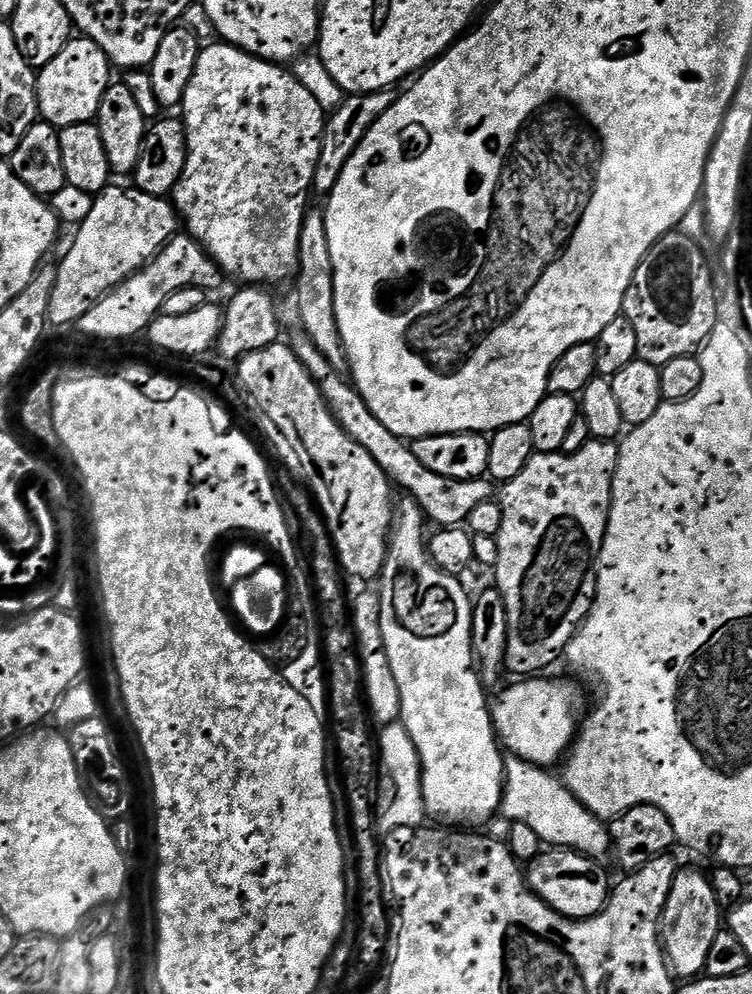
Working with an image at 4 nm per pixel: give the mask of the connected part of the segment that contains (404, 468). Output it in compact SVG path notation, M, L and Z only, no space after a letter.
M301 338L297 344L294 344L294 351L302 362L302 366L306 366L308 373L318 381L320 393L327 402L328 409L332 411L334 418L342 426L342 430L346 430L346 434L350 434L350 438L354 438L354 442L358 442L358 446L362 446L362 450L366 450L366 454L370 454L370 458L374 458L374 462L378 462L380 469L386 473L389 481L397 489L405 488L408 491L405 493L416 501L416 505L424 511L425 517L431 523L433 520L436 526L446 528L463 525L470 518L470 514L474 514L474 510L478 506L482 506L482 502L493 499L492 487L494 484L491 479L442 478L442 474L434 474L434 470L426 470L426 466L422 466L422 462L418 462L418 458L414 458L409 441L390 434L390 430L386 430L386 426L382 426L382 422L378 422L378 418L374 418L370 406L366 406L366 402L355 387L345 377L345 381L340 377L343 375L333 369L332 363L324 357L322 350L318 350L312 345L311 340Z

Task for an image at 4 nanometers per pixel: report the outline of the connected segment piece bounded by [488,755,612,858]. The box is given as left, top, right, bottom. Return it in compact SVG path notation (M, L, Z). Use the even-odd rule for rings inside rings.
M509 755L504 761L504 800L500 804L502 816L493 817L488 824L488 834L496 841L506 842L514 824L525 824L538 834L545 845L556 850L575 850L585 856L601 858L609 855L612 847L610 828L559 779L556 780L537 764L528 764L522 758Z

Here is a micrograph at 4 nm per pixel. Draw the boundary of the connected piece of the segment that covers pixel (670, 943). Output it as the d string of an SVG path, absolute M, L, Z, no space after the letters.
M681 867L674 878L674 886L670 886L670 898L666 898L660 919L660 943L668 967L677 977L684 976L680 978L699 977L704 972L710 946L721 930L722 909L711 879L696 868Z

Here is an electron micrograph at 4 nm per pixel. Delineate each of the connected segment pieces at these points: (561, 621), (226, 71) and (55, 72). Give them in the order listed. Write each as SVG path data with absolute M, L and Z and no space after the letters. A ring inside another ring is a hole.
M588 439L582 446L582 450L577 452L536 452L530 462L522 470L519 480L507 481L506 488L508 492L499 493L498 503L504 508L502 516L502 530L496 535L498 542L498 562L494 569L494 584L504 593L506 602L506 614L508 615L508 641L506 642L506 658L504 659L507 671L509 673L517 672L515 675L520 678L532 678L543 668L548 668L556 659L561 659L562 653L567 649L568 644L574 638L574 634L579 630L584 619L587 618L592 604L596 600L596 559L600 556L602 542L606 534L606 526L610 518L612 509L612 487L614 486L614 474L618 466L620 457L619 443L611 440Z
M215 43L201 47L198 66L190 78L190 86L186 86L182 119L188 135L188 161L182 170L182 178L176 183L175 190L170 193L170 199L183 227L184 224L188 227L185 228L187 235L193 236L203 246L204 251L212 257L221 272L229 277L237 276L238 279L244 280L240 282L248 286L284 284L288 279L291 281L300 271L300 235L304 225L304 213L310 208L308 192L313 191L312 179L320 157L326 110L318 102L318 98L314 98L314 94L310 94L310 90L306 90L306 86L302 86L302 82L298 82L287 67L273 64L270 60L260 60L256 56L251 56L249 52L242 51L241 48L235 48L232 44Z
M73 38L68 45L36 77L36 106L39 115L56 129L87 124L95 121L98 106L102 106L102 94L113 83L113 65L108 55L96 43L87 38Z

